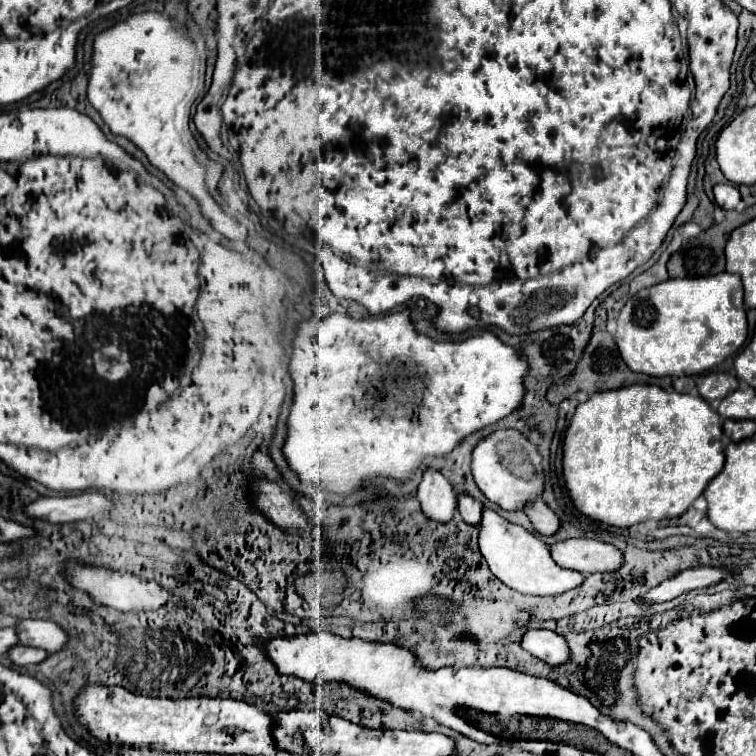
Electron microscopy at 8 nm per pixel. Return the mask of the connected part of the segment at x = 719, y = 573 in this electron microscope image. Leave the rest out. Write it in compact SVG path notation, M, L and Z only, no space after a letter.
M697 567L687 569L679 573L677 577L663 581L661 585L653 587L647 595L643 595L645 603L659 603L659 601L671 601L691 589L703 589L719 585L723 579L727 579L727 569L711 569L711 567Z

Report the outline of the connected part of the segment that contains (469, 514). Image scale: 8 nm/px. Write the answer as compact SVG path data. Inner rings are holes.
M461 495L457 503L459 503L457 511L463 517L463 521L467 521L473 527L479 527L479 517L483 515L483 505L479 501L475 501L473 497L465 497L465 495Z

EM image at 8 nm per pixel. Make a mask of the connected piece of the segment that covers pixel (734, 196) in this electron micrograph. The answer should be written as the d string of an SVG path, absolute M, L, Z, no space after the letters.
M731 183L715 185L715 201L721 209L735 209L741 201L741 193Z

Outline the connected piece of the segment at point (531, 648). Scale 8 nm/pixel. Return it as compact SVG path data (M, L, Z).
M527 629L521 637L521 647L549 665L561 665L569 659L569 647L555 631Z

